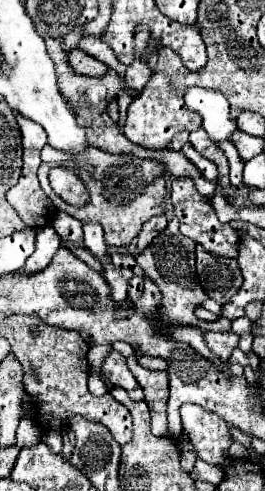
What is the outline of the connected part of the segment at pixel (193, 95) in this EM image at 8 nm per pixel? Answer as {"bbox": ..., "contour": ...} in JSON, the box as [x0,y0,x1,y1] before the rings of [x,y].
{"bbox":[184,88,236,142],"contour":[[[188,88],[184,94],[186,106],[202,116],[202,128],[214,142],[228,140],[236,130],[236,122],[228,116],[228,100],[214,90]]]}

